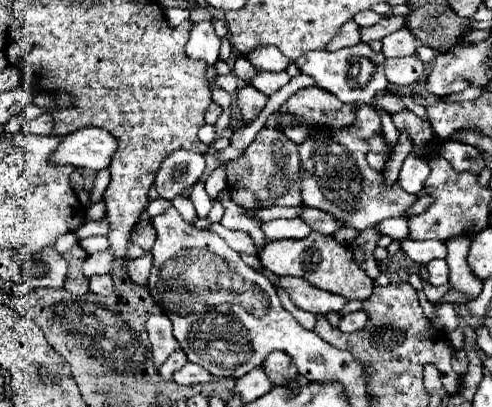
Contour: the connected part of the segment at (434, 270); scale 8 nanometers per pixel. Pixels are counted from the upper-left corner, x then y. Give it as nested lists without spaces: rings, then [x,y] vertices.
[[[432,260],[432,262],[428,262],[428,274],[430,274],[428,282],[432,286],[446,284],[448,282],[448,264],[446,264],[446,260]]]

